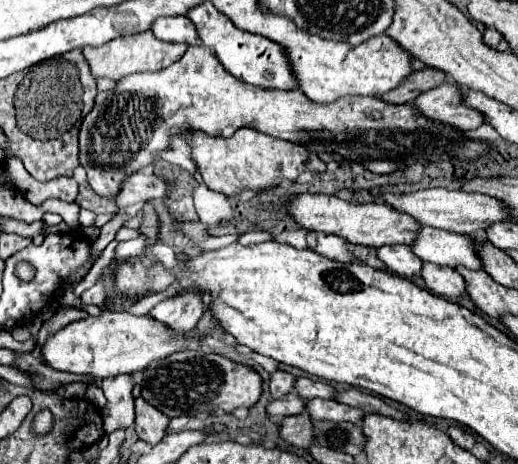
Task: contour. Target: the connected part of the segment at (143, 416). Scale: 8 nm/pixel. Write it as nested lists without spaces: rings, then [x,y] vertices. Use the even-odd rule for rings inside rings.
[[[143,398],[135,400],[135,424],[133,430],[139,440],[147,444],[157,444],[167,432],[169,418],[161,414],[157,408],[147,404]]]

